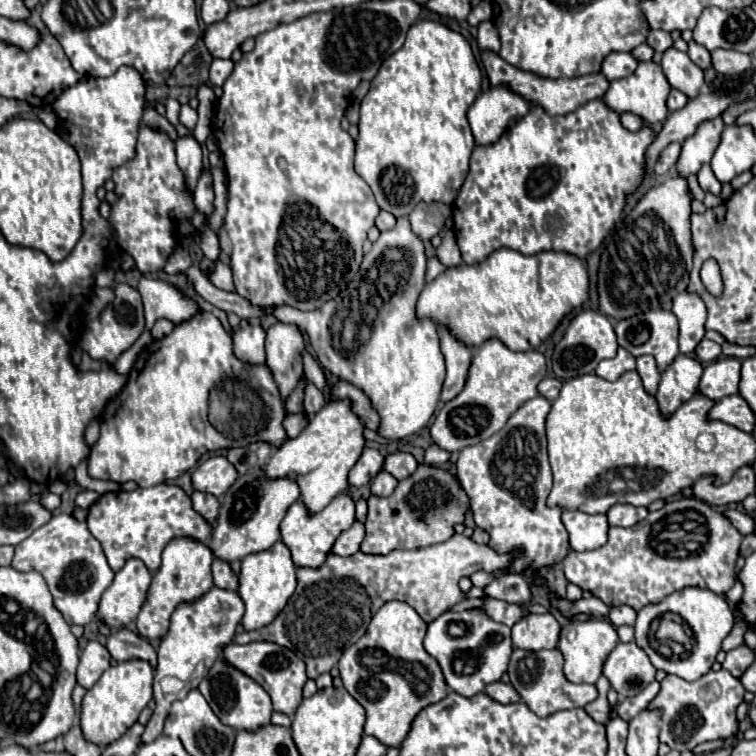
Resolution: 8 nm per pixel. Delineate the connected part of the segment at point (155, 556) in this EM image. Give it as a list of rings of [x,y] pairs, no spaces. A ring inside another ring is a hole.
[[[158,484],[150,488],[136,488],[134,492],[102,494],[88,510],[88,530],[102,544],[108,564],[118,572],[128,558],[144,560],[146,568],[156,574],[164,546],[178,536],[190,536],[200,542],[212,532],[212,526],[192,508],[190,496],[174,484]]]

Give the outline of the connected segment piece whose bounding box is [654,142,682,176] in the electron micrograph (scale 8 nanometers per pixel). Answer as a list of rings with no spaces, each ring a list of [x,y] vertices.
[[[672,142],[670,146],[666,146],[666,148],[662,150],[662,154],[658,156],[658,162],[654,164],[654,174],[656,174],[656,176],[668,174],[668,172],[676,166],[680,150],[682,150],[682,146],[680,146],[678,142]]]

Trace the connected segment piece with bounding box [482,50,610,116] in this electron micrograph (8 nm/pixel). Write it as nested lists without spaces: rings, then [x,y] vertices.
[[[482,50],[482,64],[486,68],[486,74],[490,78],[490,82],[494,86],[498,84],[508,84],[514,92],[522,94],[526,100],[540,104],[550,116],[558,116],[558,114],[568,114],[570,110],[576,110],[578,106],[594,100],[594,98],[602,98],[610,86],[610,80],[598,72],[598,74],[586,74],[586,76],[578,76],[578,78],[558,78],[558,80],[550,80],[550,78],[538,78],[530,72],[522,72],[510,64],[506,64],[496,52],[490,50]]]

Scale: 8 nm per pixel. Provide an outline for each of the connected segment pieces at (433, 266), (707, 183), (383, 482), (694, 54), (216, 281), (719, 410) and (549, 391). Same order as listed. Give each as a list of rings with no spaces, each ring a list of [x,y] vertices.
[[[428,258],[428,272],[426,272],[426,280],[432,282],[436,276],[440,276],[442,272],[446,272],[448,268],[438,260],[438,258]]]
[[[702,166],[702,170],[698,172],[698,184],[700,184],[700,188],[704,190],[704,192],[712,192],[712,194],[720,194],[720,190],[722,190],[722,184],[718,182],[718,178],[712,174],[712,170],[710,170],[710,166]]]
[[[382,470],[382,472],[372,480],[372,494],[374,494],[374,496],[390,496],[390,494],[394,492],[396,484],[398,484],[398,480],[396,480],[394,476],[390,476],[388,472]]]
[[[694,40],[688,44],[688,56],[690,56],[690,60],[692,60],[694,64],[698,64],[702,70],[712,68],[712,66],[710,66],[710,52],[708,52],[704,46],[696,44]]]
[[[216,260],[214,264],[216,264],[216,268],[214,268],[214,272],[210,274],[210,282],[212,282],[214,286],[218,286],[220,290],[236,292],[236,290],[234,290],[234,280],[232,280],[232,270],[230,270],[226,264],[222,264],[220,260]]]
[[[740,394],[734,396],[726,396],[720,402],[714,404],[714,408],[708,414],[710,420],[722,420],[726,424],[732,424],[744,432],[754,430],[754,410],[750,410],[750,406],[746,406],[746,402],[742,402]]]
[[[546,378],[546,380],[542,380],[540,384],[538,384],[538,392],[544,396],[544,398],[548,398],[550,402],[554,400],[554,398],[558,398],[558,390],[562,388],[562,380],[558,380],[558,378]]]

